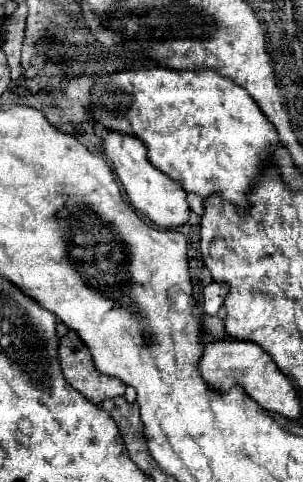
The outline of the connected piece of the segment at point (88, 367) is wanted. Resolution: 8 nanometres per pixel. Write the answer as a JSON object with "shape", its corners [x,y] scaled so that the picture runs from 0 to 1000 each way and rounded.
{"shape":[[[221,687],[221,695],[201,699],[195,749],[221,795],[261,815],[274,815],[314,840],[413,815],[413,799],[393,786],[333,778],[314,766],[287,716],[274,716],[267,699],[248,687]]]}

